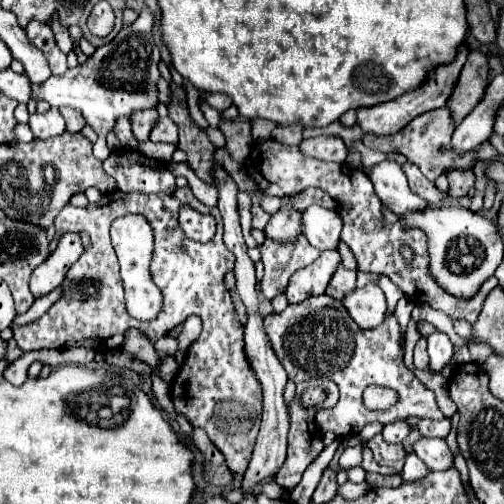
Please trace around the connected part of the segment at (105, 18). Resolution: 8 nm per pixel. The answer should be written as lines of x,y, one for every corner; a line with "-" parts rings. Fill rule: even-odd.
99,1
87,19
87,27
91,29
93,35
107,37
113,31
113,25
115,25
115,15
111,5
107,1

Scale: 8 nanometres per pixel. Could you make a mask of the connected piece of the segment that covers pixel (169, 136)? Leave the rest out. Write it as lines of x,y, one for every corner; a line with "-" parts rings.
159,117
157,123
151,129
149,139
153,143
165,141
165,143
177,143
177,125
171,121
171,117

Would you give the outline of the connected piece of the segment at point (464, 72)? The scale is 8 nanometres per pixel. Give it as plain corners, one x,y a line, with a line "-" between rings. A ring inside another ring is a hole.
469,51
467,61
461,69
457,85
447,99
447,107
455,119
455,125
475,109
475,105
483,99
487,87
487,57
479,51

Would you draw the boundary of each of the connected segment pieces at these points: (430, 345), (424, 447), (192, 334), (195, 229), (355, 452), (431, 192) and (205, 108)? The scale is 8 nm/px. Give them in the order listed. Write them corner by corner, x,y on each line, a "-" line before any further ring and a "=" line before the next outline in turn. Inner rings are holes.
431,333
427,337
427,353
429,353
429,371
441,373
453,357
453,345
445,333
=
423,437
413,445
413,451
431,471
447,471
449,467
453,467
453,453
449,451
445,439
=
192,315
189,316
183,323
183,329
180,335
178,336
178,349
188,349
188,347
197,339
202,330
202,321
201,318
=
183,207
179,213
179,223
189,239
207,241
215,235
215,219
211,215
201,215
189,207
=
363,445
345,449
343,455
339,457
339,467
341,467
341,469
351,469
351,467
361,465
361,449
363,449
=
405,163
405,165
403,165
403,171
405,171
407,179
409,179
409,187
411,187
411,191
415,191
415,193
417,193
419,197
423,197
427,203
433,205
433,203
441,203
441,201
447,199
447,193
437,191
435,185
433,185
431,181
427,181
415,165
=
199,99
199,107
201,107
201,111
203,111
205,119
209,121
209,125
211,125
211,127
217,127
217,125
219,125
219,121
221,121
221,115
219,115
211,105
207,105
203,99

